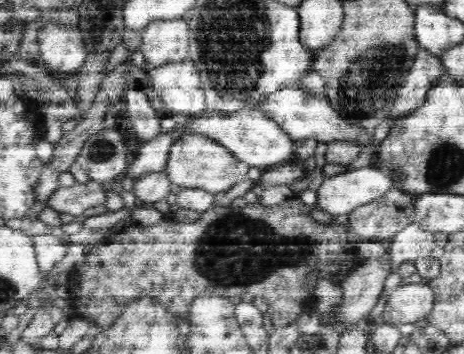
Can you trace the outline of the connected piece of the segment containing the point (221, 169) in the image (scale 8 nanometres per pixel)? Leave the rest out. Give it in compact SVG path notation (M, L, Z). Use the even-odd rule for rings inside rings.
M189 132L172 142L164 164L164 171L175 186L201 188L213 194L225 192L235 184L246 181L250 169L246 162L239 160L230 149L225 148L212 137Z

